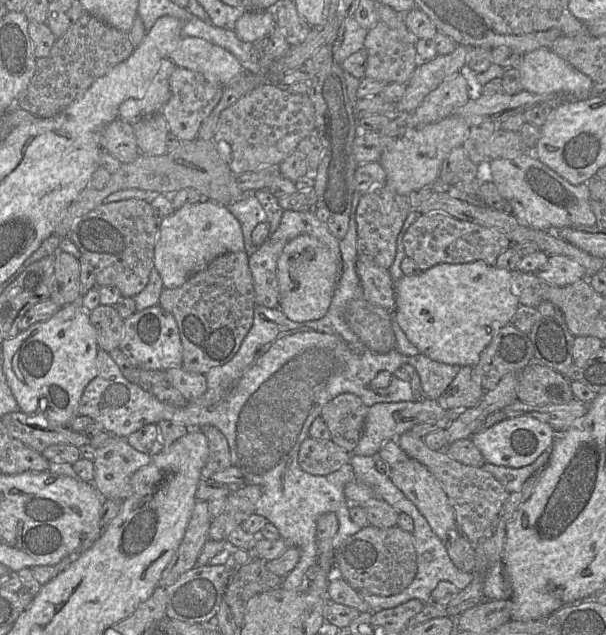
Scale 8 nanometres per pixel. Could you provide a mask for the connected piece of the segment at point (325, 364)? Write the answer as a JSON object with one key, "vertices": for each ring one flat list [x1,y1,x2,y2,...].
{"vertices":[[354,190,348,231,345,237,339,240,341,273,339,274,330,306,323,317,311,321,296,322,288,319,280,307,269,308,256,305,253,324,237,353,227,363,213,367,205,374,207,380,206,392,202,397,192,402,187,402,184,407,174,407,160,402,151,392,143,389,140,385,129,382,122,375,110,354,99,348,97,354,98,374,84,389,78,406,78,415,92,418,96,423,102,425,105,432,120,438,128,437,145,425,158,424,161,421,175,422,188,428,201,428,204,425,215,426,227,439,231,465,241,471,245,484,258,485,262,489,262,495,256,504,255,513,264,516,269,523,275,525,279,530,280,538,285,540,290,547,295,547,300,552,298,563,286,575,283,584,283,588,286,590,306,592,310,586,311,581,308,579,306,571,309,567,318,563,317,521,322,514,333,512,339,522,338,532,332,541,334,555,335,550,348,537,362,529,351,520,349,516,351,504,349,504,344,495,346,484,357,479,370,486,376,497,385,500,399,513,408,514,414,522,412,536,417,554,417,574,413,582,403,592,393,596,380,596,367,593,365,590,356,590,368,603,372,613,396,607,411,599,419,599,424,603,429,603,433,601,431,594,440,581,448,581,453,583,459,590,463,590,477,577,482,577,484,595,485,577,488,570,486,556,476,553,474,572,459,570,450,559,445,544,432,530,426,518,405,494,393,484,388,475,377,470,372,456,351,454,349,463,328,475,311,475,305,472,298,463,301,443,309,437,309,430,313,421,320,417,324,405,339,394,355,394,367,407,382,402,414,401,416,397,410,382,394,375,394,372,403,363,409,363,419,375,425,399,437,400,461,368,459,365,449,365,432,360,421,353,414,356,403,356,396,349,383,354,373,352,364,346,348,327,345,320,345,308,349,301,363,296,355,269,358,256,355,211,359,197,360,194]]}

